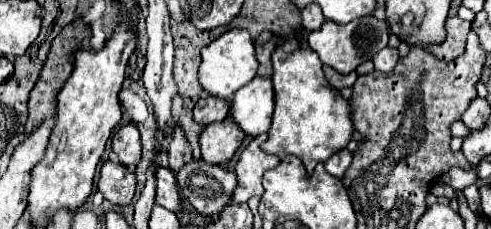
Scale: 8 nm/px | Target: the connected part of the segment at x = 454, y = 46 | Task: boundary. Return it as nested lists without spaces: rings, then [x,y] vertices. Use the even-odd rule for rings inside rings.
[[[452,17],[446,21],[446,39],[440,45],[426,45],[426,49],[432,51],[442,61],[452,61],[460,53],[464,53],[468,33],[470,33],[470,23]]]

